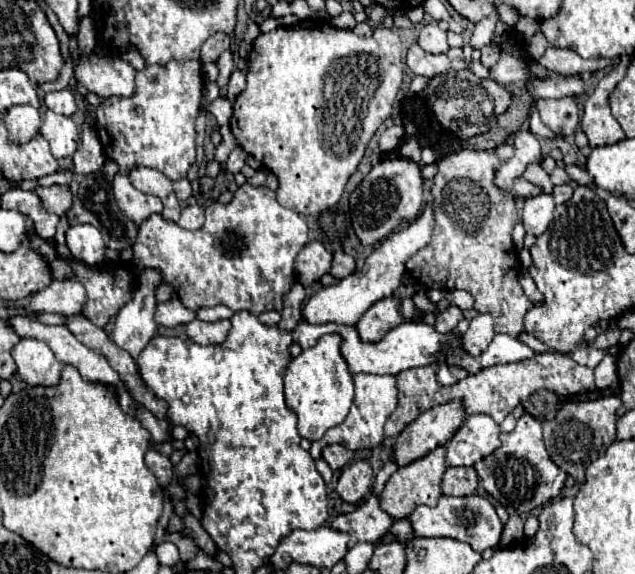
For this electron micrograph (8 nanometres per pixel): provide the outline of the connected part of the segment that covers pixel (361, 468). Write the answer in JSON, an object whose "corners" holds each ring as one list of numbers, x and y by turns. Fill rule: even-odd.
{"corners":[[358,459,342,469,336,491,340,499,346,503,360,503,370,491,370,483,372,483,372,465,364,459]]}

